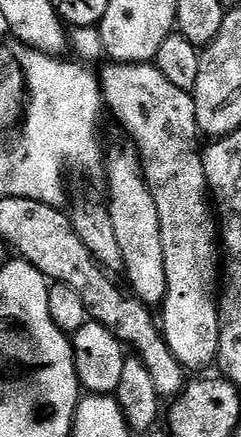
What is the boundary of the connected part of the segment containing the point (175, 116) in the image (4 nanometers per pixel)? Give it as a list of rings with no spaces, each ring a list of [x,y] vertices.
[[[105,63],[99,69],[99,80],[104,108],[113,112],[114,119],[129,132],[128,140],[137,146],[137,154],[141,156],[141,172],[151,191],[151,199],[155,199],[155,207],[159,207],[163,259],[167,263],[167,295],[163,306],[165,342],[186,371],[205,369],[216,362],[219,351],[219,274],[223,269],[223,257],[219,252],[219,221],[205,178],[203,144],[195,119],[193,95],[175,87],[175,83],[168,81],[167,75],[163,75],[163,71],[159,71],[153,63]]]

